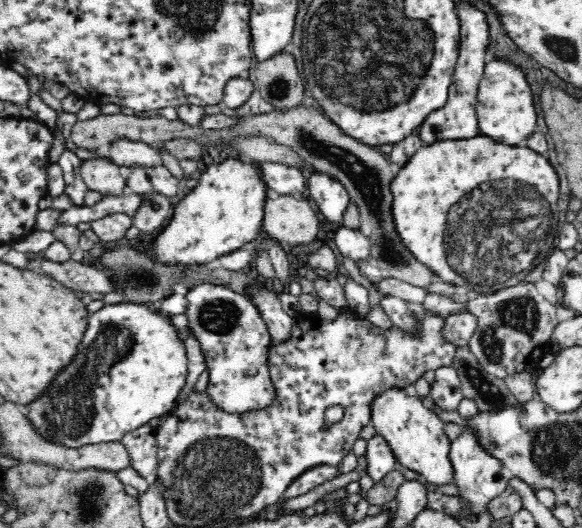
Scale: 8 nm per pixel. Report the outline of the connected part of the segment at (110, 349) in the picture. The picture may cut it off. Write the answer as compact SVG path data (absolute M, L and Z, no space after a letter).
M123 302L110 305L103 305L103 307L95 313L88 315L87 326L81 338L81 344L77 348L77 354L73 356L73 360L61 368L57 372L57 376L53 376L51 384L47 388L41 390L41 396L31 400L29 404L20 407L25 418L31 423L31 427L35 432L47 442L57 443L67 448L81 448L88 444L99 444L100 442L121 441L123 436L133 429L147 424L151 418L155 418L164 413L169 414L175 406L177 406L177 396L179 391L185 384L187 376L187 360L186 349L184 343L177 337L174 325L165 317L161 316L155 311L151 311L148 306L142 303Z

